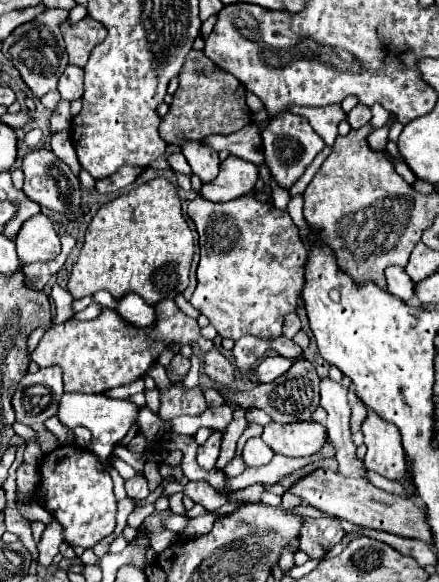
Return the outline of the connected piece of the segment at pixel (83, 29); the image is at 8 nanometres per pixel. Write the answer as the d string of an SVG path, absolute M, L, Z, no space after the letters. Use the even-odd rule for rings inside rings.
M83 17L77 23L69 23L67 19L61 23L61 35L65 39L69 63L83 67L89 59L91 49L107 37L107 29L91 17Z

